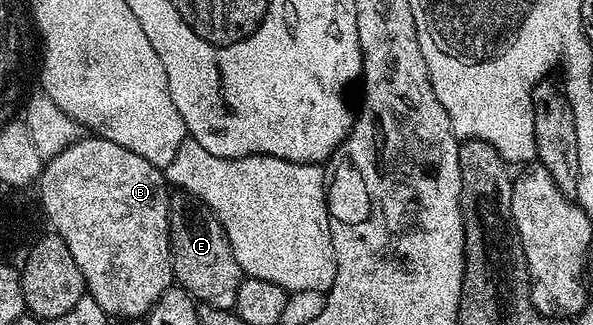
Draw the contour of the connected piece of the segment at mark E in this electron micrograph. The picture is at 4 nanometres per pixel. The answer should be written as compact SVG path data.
M189 194L170 197L170 252L174 256L175 281L195 301L208 308L233 309L244 279L242 267L232 254L232 246L217 216Z

